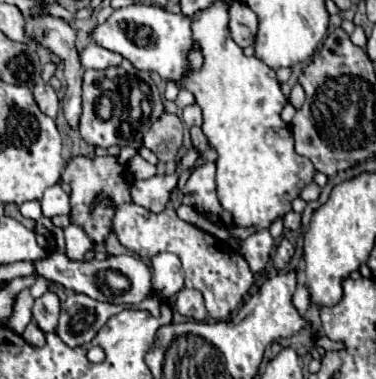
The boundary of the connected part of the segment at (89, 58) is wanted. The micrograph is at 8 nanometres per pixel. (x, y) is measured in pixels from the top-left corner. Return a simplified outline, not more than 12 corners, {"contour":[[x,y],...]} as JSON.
{"contour":[[97,43],[81,53],[85,69],[107,69],[121,65],[123,57]]}

